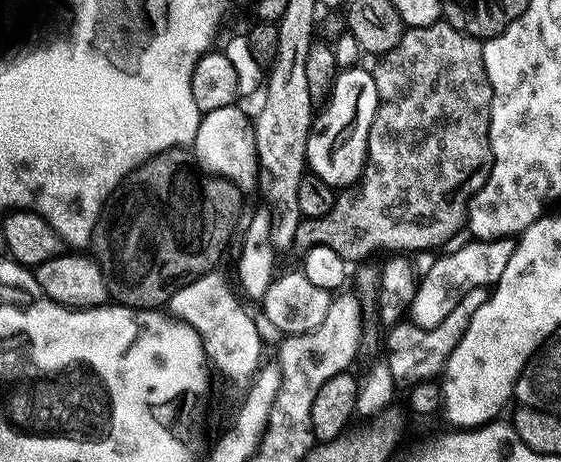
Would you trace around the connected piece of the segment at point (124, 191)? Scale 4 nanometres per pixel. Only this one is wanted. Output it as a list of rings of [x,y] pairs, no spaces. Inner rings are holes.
[[[186,148],[160,152],[130,171],[94,226],[96,246],[98,242],[96,261],[106,274],[116,298],[118,294],[117,301],[137,311],[162,308],[178,289],[213,271],[238,226],[238,217],[242,214],[241,192],[233,182],[203,169],[195,155]]]

